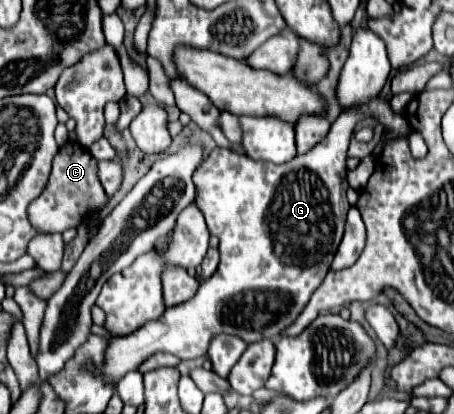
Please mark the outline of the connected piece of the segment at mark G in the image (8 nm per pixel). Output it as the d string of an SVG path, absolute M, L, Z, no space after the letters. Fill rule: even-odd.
M377 98L365 104L365 108L361 106L351 108L351 112L343 110L335 120L335 124L331 126L325 140L321 140L321 144L317 144L305 154L297 154L293 160L285 164L273 164L261 160L255 162L249 156L225 148L215 148L211 152L211 156L193 174L193 182L199 190L197 204L207 220L209 232L219 238L219 252L221 252L219 268L209 280L205 280L199 286L197 294L189 302L167 308L159 320L147 322L131 336L111 340L105 352L103 372L113 384L117 384L121 376L125 376L125 372L137 370L141 366L141 360L153 356L155 352L169 352L181 360L193 360L207 354L207 348L213 336L217 334L231 334L247 344L265 338L275 342L281 336L281 328L289 328L289 324L293 324L293 320L303 312L311 294L321 286L321 280L325 278L327 268L331 266L337 246L341 242L345 218L349 210L349 202L345 198L345 184L343 184L343 170L347 170L345 158L347 158L349 138L355 124L369 114L379 118L381 124L389 130L389 136L385 137L385 144L395 136L409 134L407 116L393 114L391 106L383 98Z

